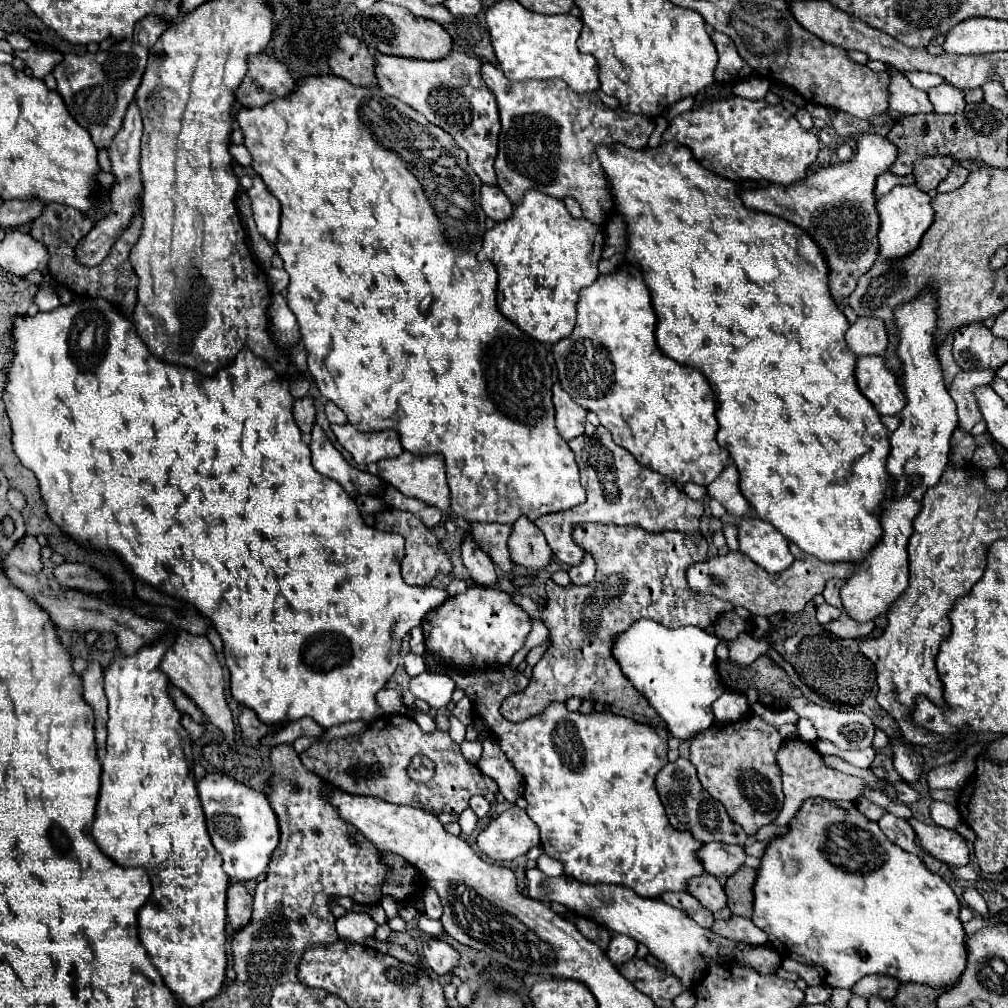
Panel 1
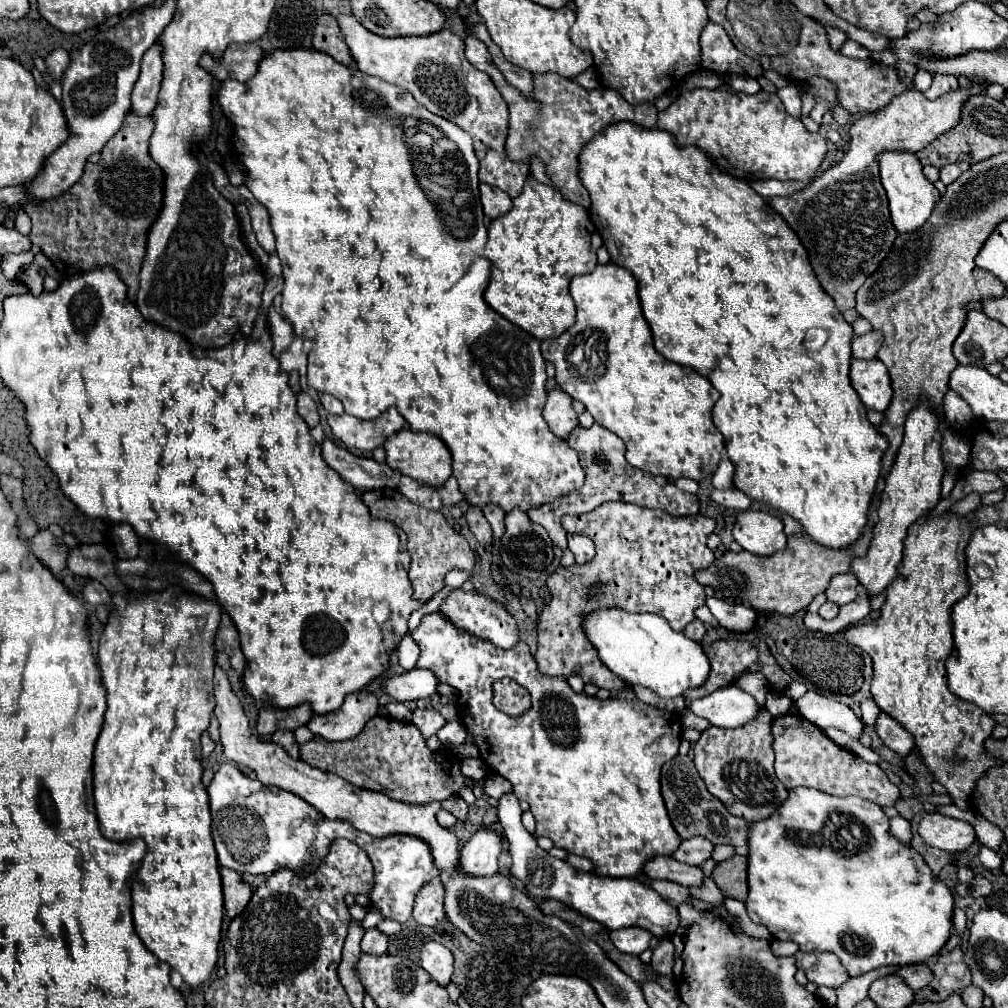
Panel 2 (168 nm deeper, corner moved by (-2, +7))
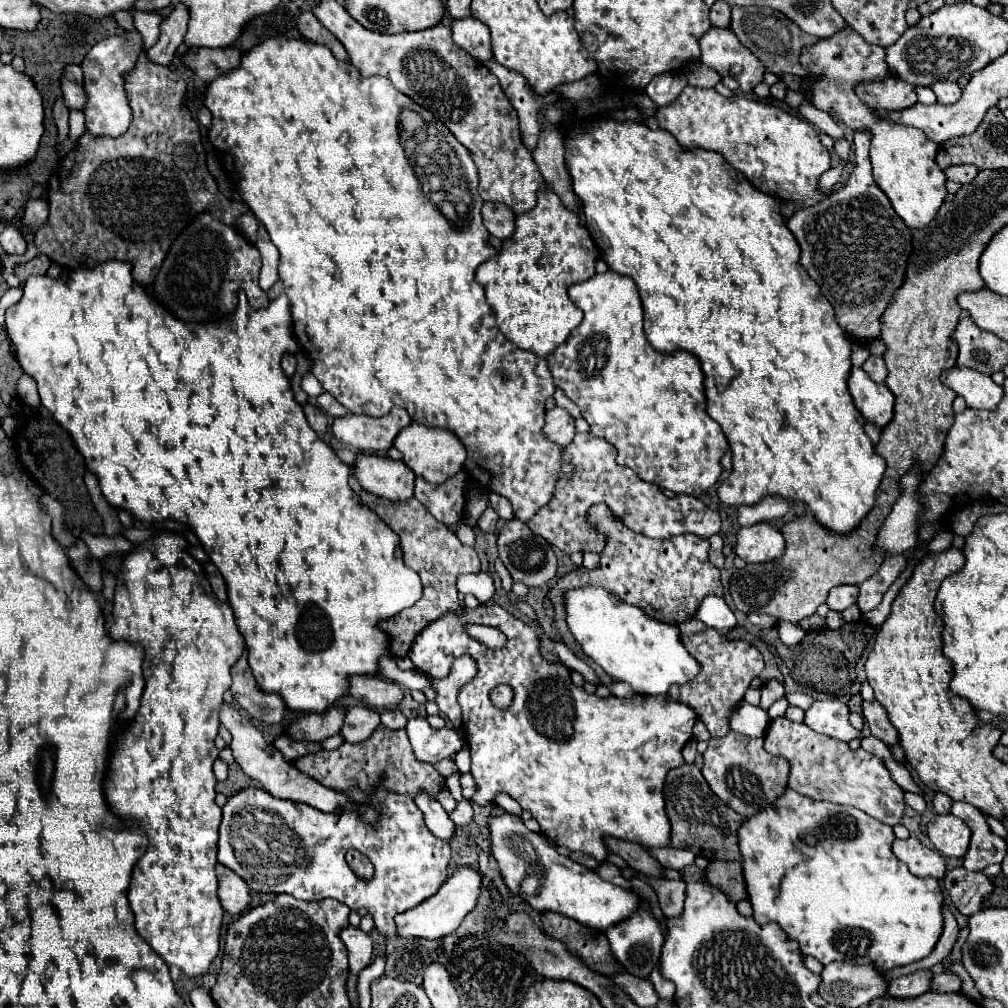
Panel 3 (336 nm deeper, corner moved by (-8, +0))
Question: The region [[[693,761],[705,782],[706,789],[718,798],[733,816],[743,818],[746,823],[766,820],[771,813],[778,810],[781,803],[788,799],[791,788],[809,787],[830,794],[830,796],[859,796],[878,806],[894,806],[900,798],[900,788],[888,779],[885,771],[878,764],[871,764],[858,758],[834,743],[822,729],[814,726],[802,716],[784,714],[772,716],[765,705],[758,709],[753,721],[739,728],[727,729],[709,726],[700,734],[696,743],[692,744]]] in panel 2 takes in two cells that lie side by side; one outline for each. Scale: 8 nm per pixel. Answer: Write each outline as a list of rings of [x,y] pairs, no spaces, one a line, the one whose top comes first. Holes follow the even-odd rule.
[[[763,705],[758,709],[757,717],[746,725],[733,729],[710,725],[692,744],[693,761],[708,792],[718,798],[730,814],[743,818],[746,823],[766,820],[788,799],[789,790],[775,773],[771,729],[774,718]]]
[[[784,714],[774,718],[771,725],[774,736],[775,773],[787,790],[809,787],[830,794],[830,796],[859,796],[878,806],[894,806],[900,798],[900,788],[888,779],[878,764],[871,764],[858,758],[834,743],[822,729],[814,726],[802,716]]]

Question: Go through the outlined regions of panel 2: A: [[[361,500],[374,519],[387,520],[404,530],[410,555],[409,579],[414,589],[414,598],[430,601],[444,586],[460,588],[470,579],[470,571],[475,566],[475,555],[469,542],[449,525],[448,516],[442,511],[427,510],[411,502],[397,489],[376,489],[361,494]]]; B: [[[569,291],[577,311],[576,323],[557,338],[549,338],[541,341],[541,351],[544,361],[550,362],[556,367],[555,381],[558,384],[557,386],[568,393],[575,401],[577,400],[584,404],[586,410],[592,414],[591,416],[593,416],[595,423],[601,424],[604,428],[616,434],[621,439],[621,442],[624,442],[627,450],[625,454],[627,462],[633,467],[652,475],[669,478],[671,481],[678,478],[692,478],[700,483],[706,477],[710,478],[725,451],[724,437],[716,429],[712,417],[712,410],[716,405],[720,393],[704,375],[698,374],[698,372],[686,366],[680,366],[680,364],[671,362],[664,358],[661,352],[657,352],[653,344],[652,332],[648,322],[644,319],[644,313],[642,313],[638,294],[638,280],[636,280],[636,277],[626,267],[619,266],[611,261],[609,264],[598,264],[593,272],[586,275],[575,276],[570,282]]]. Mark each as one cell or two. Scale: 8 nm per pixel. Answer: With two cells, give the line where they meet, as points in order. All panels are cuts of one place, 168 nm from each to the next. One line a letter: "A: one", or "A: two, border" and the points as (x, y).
A: two, border (469, 571), (452, 569), (443, 578), (445, 585)
B: one

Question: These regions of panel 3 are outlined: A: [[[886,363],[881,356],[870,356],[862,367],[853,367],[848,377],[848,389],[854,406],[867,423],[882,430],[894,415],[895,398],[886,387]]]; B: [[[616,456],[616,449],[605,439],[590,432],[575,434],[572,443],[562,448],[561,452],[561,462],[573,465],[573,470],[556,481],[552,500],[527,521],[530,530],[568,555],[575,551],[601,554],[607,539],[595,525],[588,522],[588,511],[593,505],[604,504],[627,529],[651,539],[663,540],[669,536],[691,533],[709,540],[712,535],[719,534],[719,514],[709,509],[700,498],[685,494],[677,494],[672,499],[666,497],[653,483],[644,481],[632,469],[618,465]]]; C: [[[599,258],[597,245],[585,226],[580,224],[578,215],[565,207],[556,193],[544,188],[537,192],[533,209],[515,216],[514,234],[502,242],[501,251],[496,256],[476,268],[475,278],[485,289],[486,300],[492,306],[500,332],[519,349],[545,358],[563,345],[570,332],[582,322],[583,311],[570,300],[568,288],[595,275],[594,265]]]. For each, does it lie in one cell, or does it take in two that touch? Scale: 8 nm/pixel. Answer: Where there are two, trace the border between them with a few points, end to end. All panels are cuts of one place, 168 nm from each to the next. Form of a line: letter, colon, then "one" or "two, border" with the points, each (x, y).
A: two, border (861, 367), (874, 381), (884, 384)
B: one
C: one

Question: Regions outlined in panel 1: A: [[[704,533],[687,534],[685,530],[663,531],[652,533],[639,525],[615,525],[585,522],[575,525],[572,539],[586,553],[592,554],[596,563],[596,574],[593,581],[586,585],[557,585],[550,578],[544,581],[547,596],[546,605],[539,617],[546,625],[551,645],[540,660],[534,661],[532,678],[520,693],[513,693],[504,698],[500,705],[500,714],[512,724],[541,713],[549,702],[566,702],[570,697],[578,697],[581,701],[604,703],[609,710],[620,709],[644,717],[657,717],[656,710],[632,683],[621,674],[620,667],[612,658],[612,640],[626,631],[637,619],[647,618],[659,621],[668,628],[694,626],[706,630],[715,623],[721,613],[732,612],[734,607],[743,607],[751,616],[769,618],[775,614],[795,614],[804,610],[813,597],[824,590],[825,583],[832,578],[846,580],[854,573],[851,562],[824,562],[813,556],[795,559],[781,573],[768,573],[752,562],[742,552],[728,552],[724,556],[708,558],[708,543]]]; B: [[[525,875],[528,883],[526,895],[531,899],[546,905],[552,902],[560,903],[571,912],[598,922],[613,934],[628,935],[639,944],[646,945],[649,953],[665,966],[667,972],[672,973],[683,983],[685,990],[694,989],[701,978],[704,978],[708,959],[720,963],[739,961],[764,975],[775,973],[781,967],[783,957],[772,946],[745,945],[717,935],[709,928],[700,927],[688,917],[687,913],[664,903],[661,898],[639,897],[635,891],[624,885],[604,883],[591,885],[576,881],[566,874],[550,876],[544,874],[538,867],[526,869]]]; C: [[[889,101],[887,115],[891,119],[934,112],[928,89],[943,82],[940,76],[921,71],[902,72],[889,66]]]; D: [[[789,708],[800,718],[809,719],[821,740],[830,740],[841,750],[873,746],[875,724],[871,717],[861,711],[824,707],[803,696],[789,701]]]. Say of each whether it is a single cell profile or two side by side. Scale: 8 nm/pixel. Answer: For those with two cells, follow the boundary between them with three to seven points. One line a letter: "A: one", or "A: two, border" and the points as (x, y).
A: two, border (708, 559), (695, 562), (685, 572), (687, 583), (699, 592), (713, 594), (734, 606)
B: one
C: two, border (905, 72), (907, 80), (915, 88), (926, 92)
D: one

